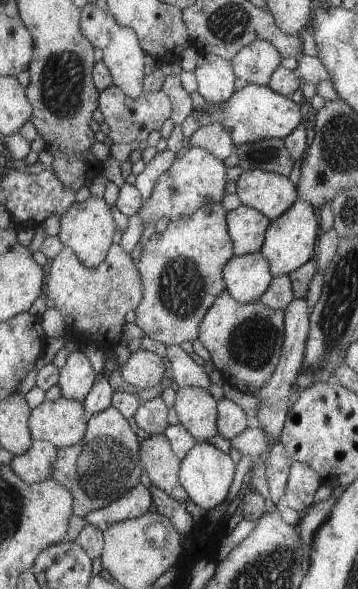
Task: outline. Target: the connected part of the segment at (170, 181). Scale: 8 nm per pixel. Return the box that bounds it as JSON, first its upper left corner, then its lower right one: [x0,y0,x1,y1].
[137,148,228,226]

